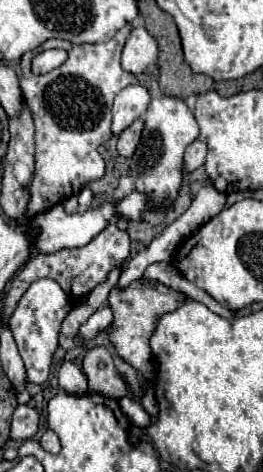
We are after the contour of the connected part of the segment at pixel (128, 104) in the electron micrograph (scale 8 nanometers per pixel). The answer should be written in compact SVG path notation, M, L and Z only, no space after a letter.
M130 85L122 89L114 99L114 119L112 119L112 133L120 135L126 127L130 127L142 113L146 111L150 103L148 89L144 85Z

